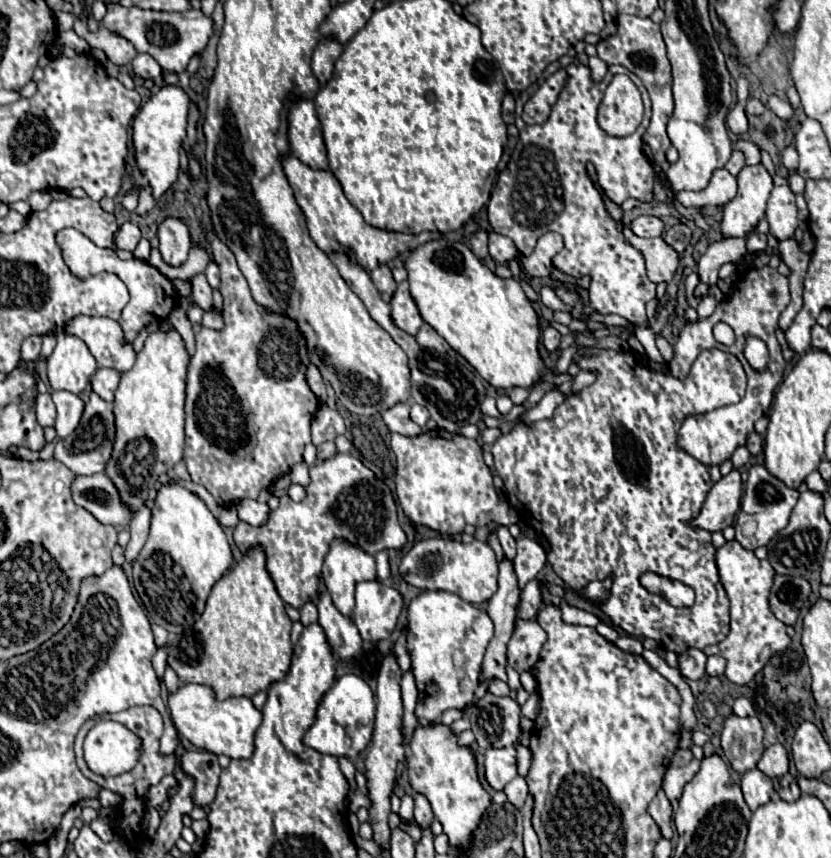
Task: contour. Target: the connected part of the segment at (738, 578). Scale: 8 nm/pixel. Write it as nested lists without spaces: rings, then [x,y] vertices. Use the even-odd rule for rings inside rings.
[[[737,540],[725,542],[717,550],[715,558],[719,568],[719,578],[731,600],[731,632],[723,642],[707,646],[703,652],[707,656],[711,654],[723,656],[727,660],[725,676],[735,684],[747,684],[769,662],[769,658],[775,652],[785,650],[791,644],[791,638],[785,632],[787,626],[779,622],[769,608],[769,590],[771,590],[775,572],[769,560],[759,560],[753,552],[741,548]]]

